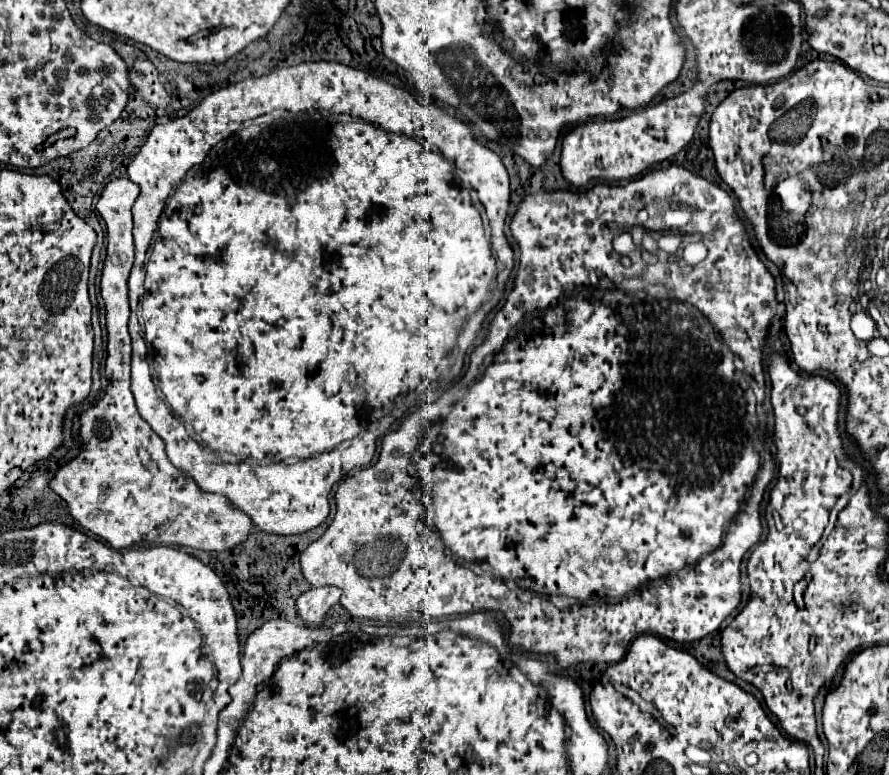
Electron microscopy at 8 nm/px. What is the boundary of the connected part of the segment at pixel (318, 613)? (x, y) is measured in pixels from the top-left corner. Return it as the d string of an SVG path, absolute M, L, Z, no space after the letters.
M322 586L322 588L310 588L302 592L296 600L298 616L306 620L310 626L318 626L324 618L324 614L338 604L342 590L336 586Z

